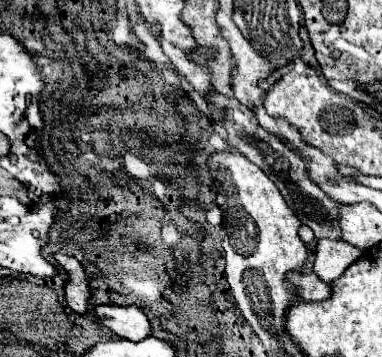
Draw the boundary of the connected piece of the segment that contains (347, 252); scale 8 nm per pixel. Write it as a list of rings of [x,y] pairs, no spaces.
[[[324,238],[322,244],[316,248],[316,260],[314,260],[314,274],[318,274],[320,280],[330,282],[338,274],[342,274],[350,262],[358,260],[362,256],[360,250],[356,250],[352,244],[346,244],[344,240],[330,240]]]

